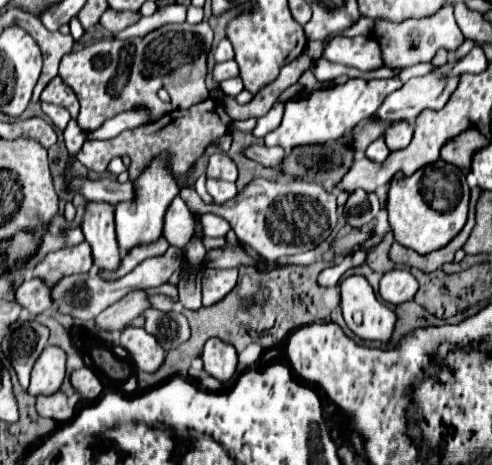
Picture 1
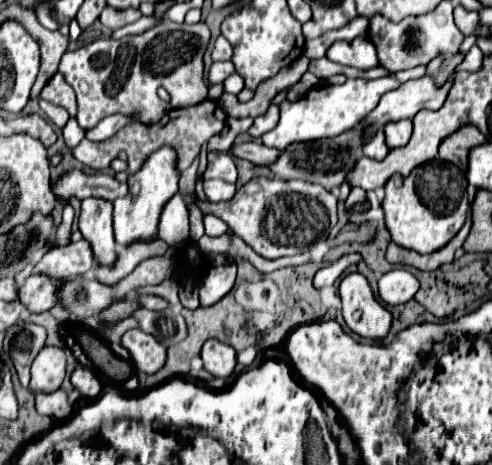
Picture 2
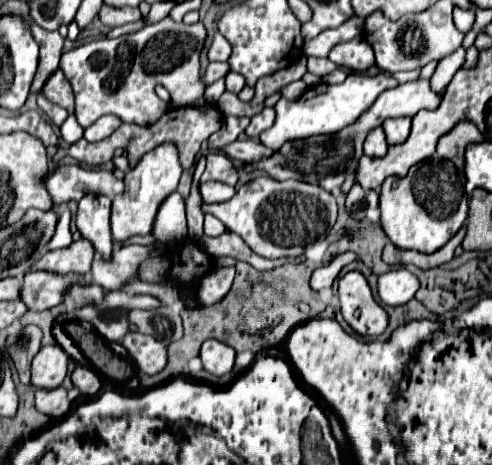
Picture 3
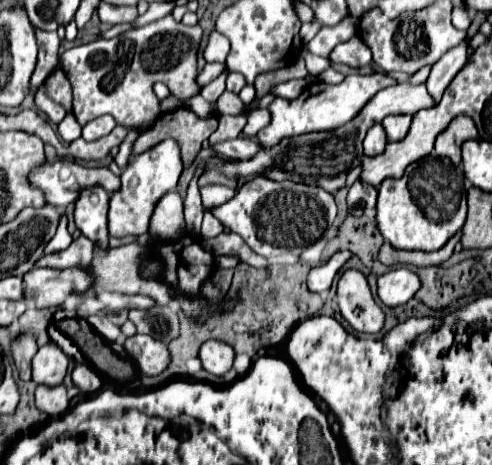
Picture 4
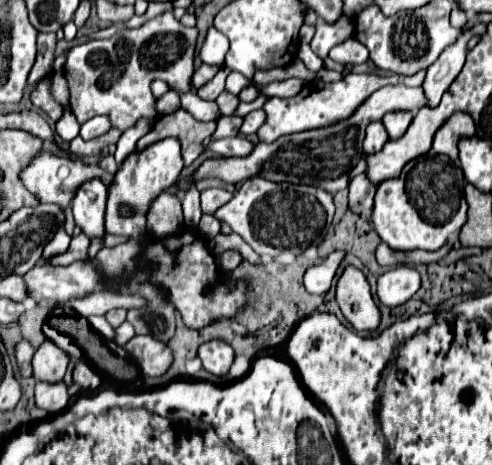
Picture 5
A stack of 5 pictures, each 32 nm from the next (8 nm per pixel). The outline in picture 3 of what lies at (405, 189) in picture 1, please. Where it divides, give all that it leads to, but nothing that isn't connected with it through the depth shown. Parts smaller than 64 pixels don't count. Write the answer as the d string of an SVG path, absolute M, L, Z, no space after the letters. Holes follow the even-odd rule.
M430 158L412 166L404 178L390 176L382 184L380 196L382 228L390 242L394 242L398 248L424 254L440 250L466 222L468 196L464 184L464 172L454 162L440 158Z

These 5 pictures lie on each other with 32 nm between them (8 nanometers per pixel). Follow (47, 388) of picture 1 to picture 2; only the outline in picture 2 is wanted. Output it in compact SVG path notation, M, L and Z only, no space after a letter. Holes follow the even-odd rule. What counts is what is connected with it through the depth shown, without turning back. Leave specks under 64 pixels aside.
M44 346L32 364L32 392L56 392L66 374L66 352L58 346Z

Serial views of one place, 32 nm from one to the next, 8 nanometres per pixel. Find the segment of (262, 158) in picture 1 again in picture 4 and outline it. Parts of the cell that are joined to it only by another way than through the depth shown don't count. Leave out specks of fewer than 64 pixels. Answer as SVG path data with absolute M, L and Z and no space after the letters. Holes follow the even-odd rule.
M236 138L236 140L216 144L212 148L218 156L226 160L248 160L250 156L256 156L256 152L260 152L262 144L252 138Z

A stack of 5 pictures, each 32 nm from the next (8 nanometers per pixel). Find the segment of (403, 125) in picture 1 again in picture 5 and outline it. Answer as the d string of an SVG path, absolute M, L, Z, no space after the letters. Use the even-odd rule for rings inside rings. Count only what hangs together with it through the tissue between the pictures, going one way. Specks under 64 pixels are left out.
M390 112L382 118L382 124L390 136L390 140L398 140L406 130L408 130L408 124L412 122L414 118L414 112Z

